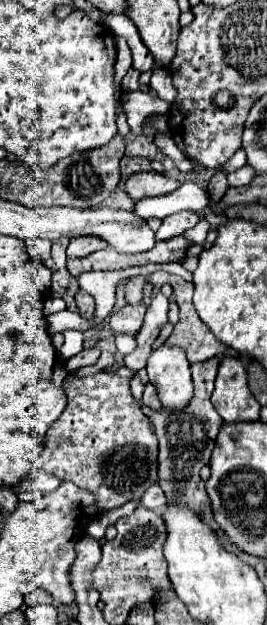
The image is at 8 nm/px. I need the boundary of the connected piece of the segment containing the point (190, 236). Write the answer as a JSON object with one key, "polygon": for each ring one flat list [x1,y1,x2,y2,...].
{"polygon":[[203,219,199,221,199,223,193,229,185,231,185,233,183,233,183,236,187,240,193,241,196,244,203,246,209,231,210,225,206,219]]}

